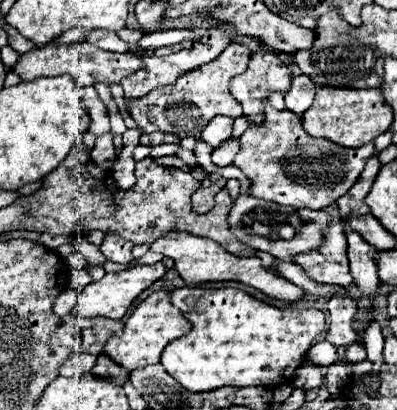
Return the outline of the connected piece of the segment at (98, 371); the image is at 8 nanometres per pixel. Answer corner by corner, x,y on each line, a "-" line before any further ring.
99,355
97,365
91,369
93,377
103,377
103,379
111,379
117,385
123,385
125,381
129,381
129,375
123,367
115,365
111,359
107,359
107,355

